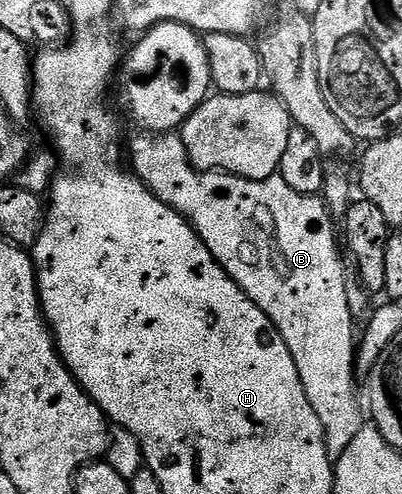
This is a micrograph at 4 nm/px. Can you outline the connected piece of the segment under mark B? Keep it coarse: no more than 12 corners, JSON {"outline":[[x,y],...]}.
{"outline":[[131,171],[274,322],[335,462],[365,427],[334,217],[279,174]]}

